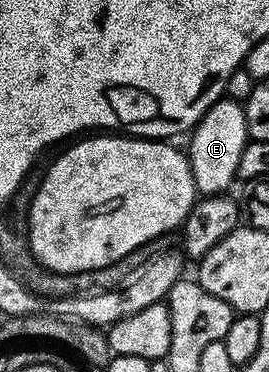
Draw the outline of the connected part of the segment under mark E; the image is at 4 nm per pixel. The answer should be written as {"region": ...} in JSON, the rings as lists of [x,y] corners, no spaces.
{"region":[[[220,99],[212,103],[190,134],[191,146],[186,146],[187,160],[191,162],[196,190],[204,198],[228,192],[235,177],[240,176],[239,164],[247,150],[247,115],[244,106],[232,99]]]}

